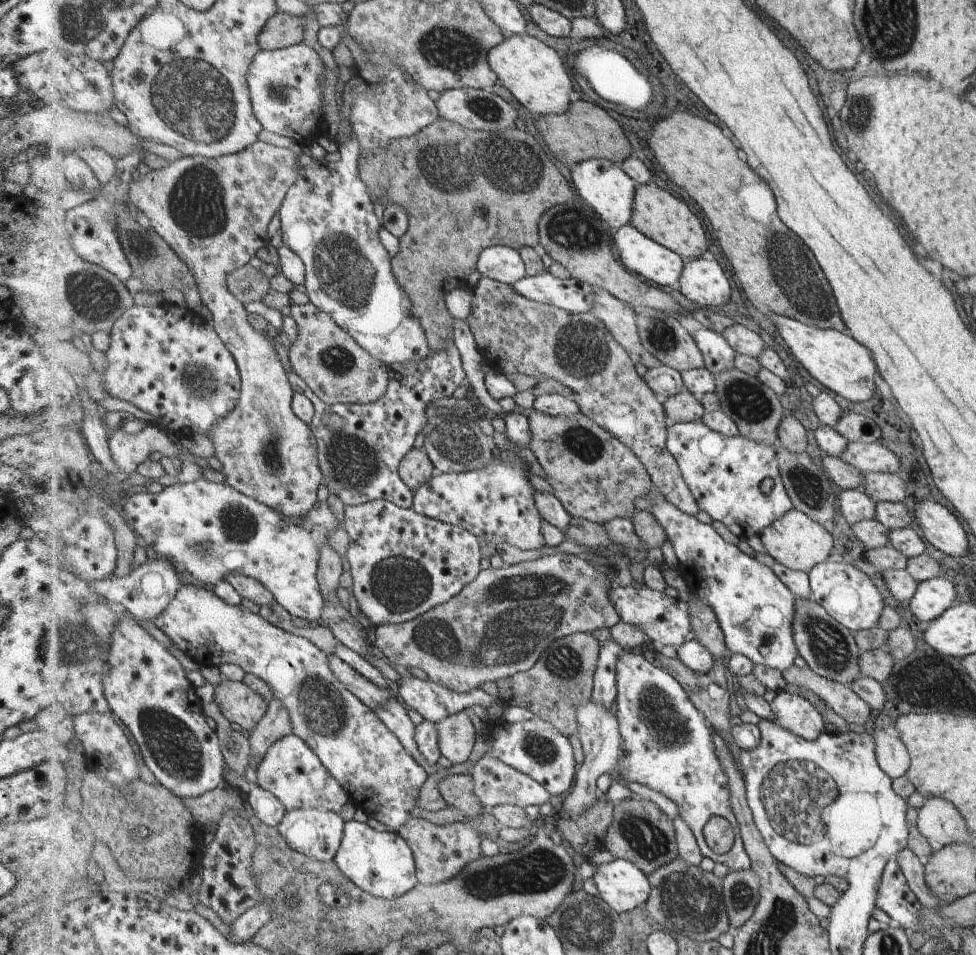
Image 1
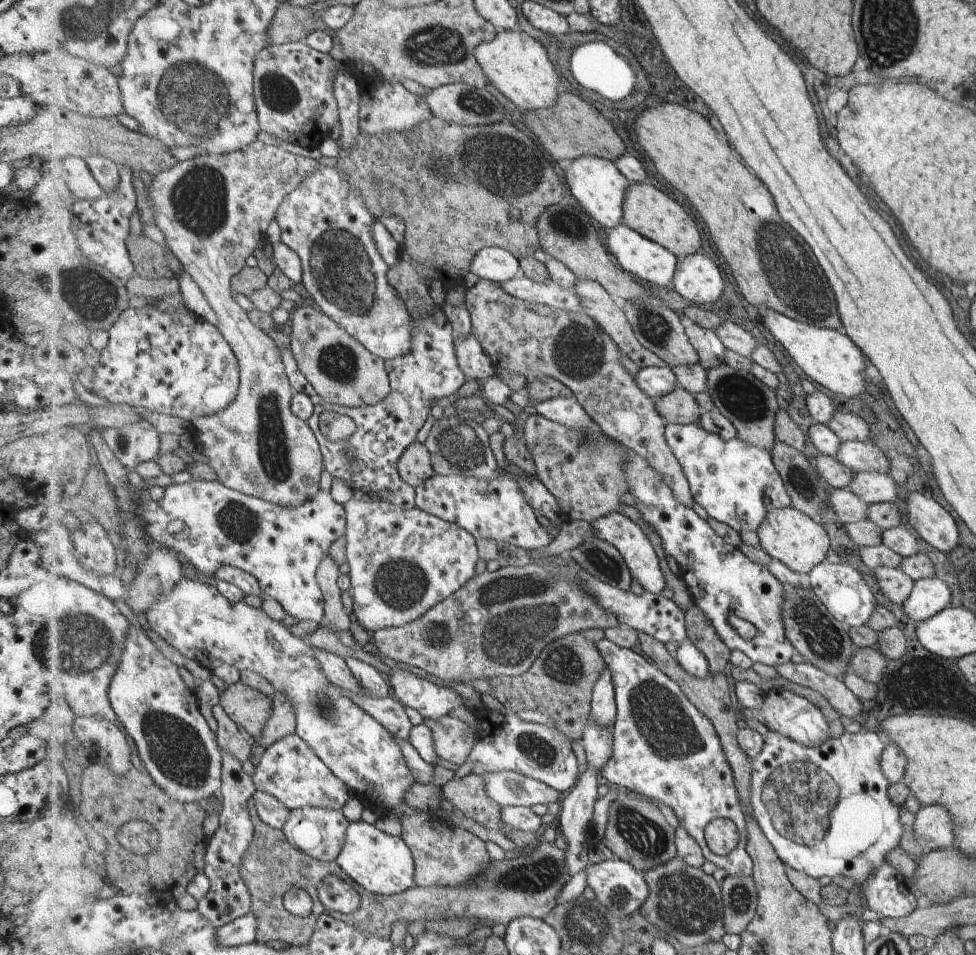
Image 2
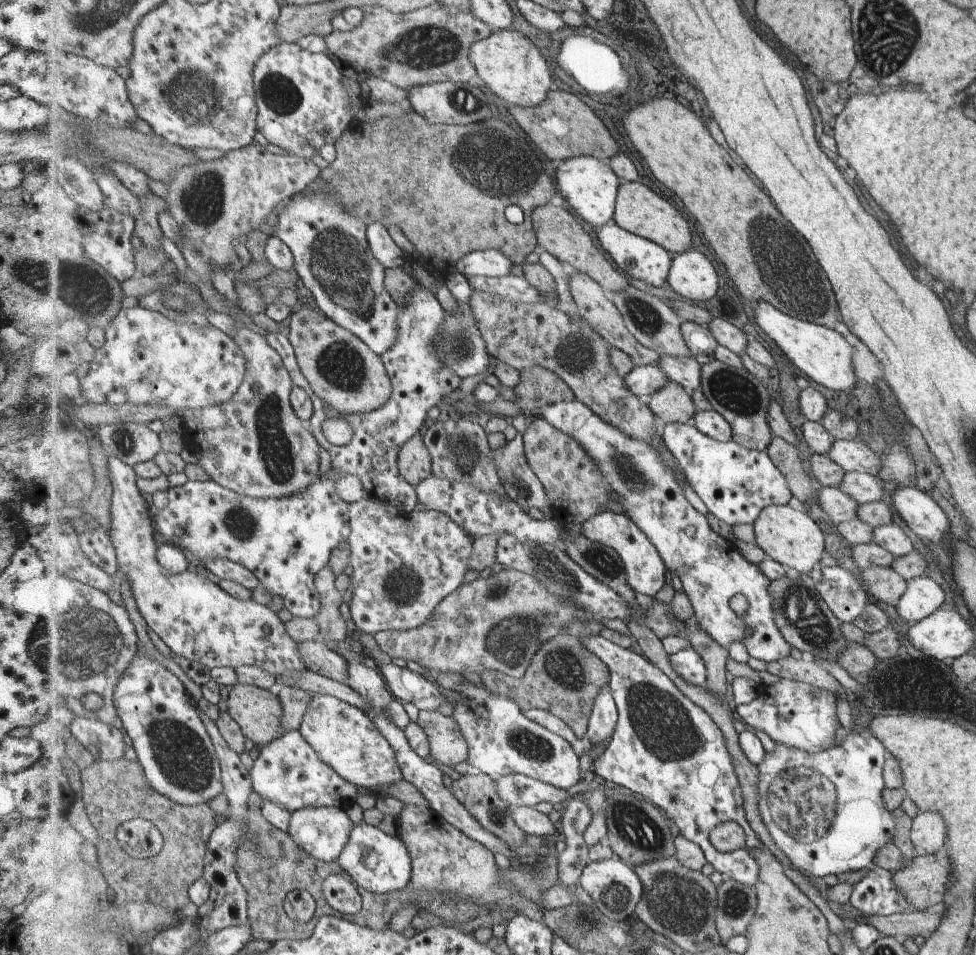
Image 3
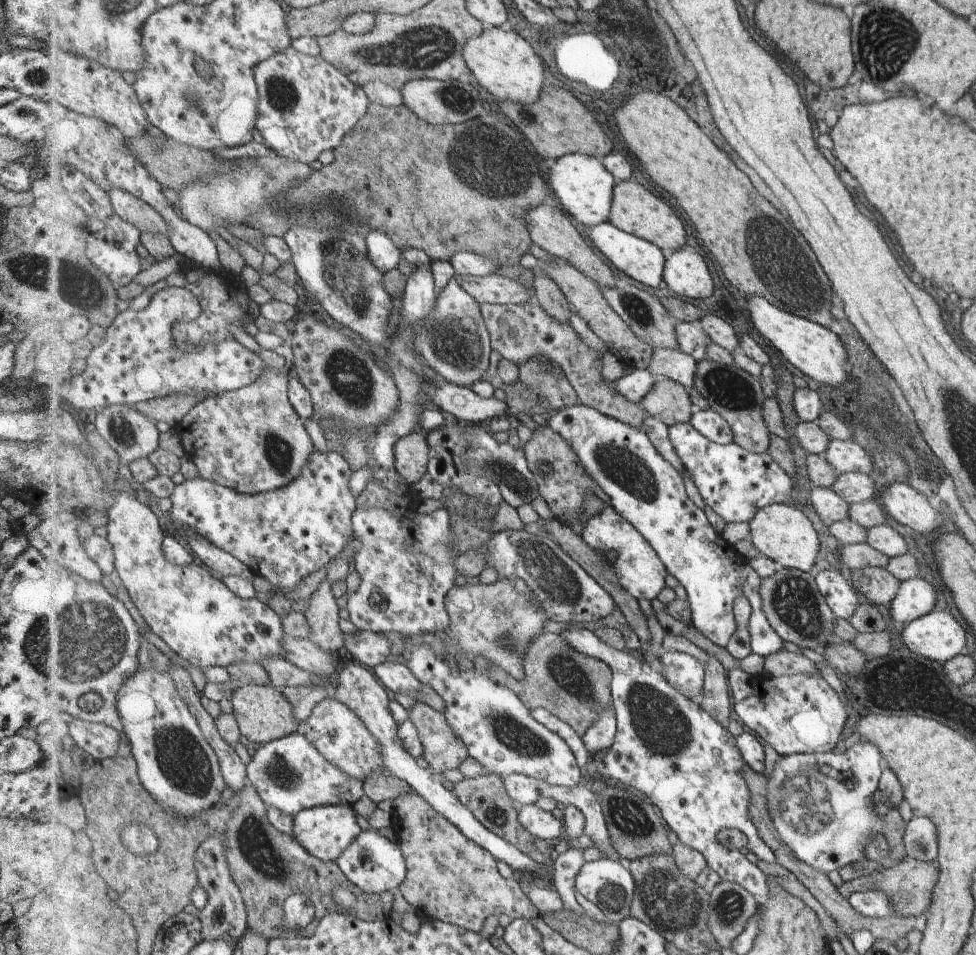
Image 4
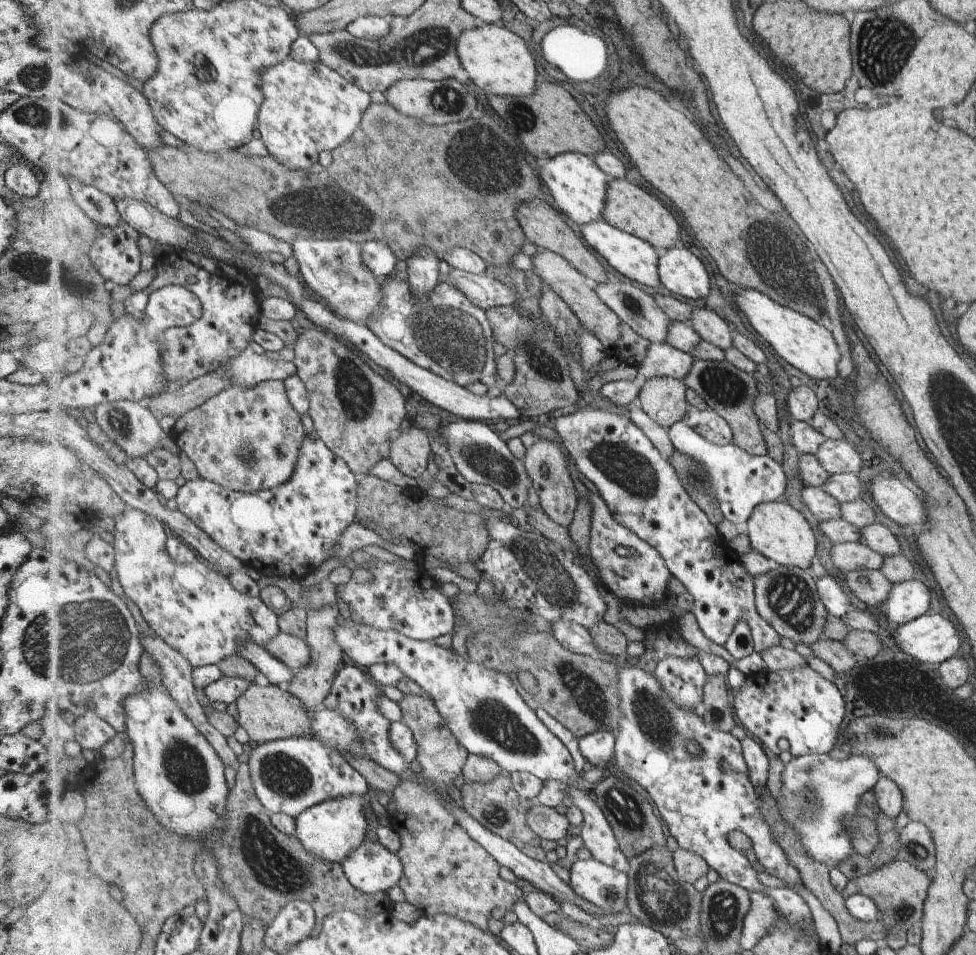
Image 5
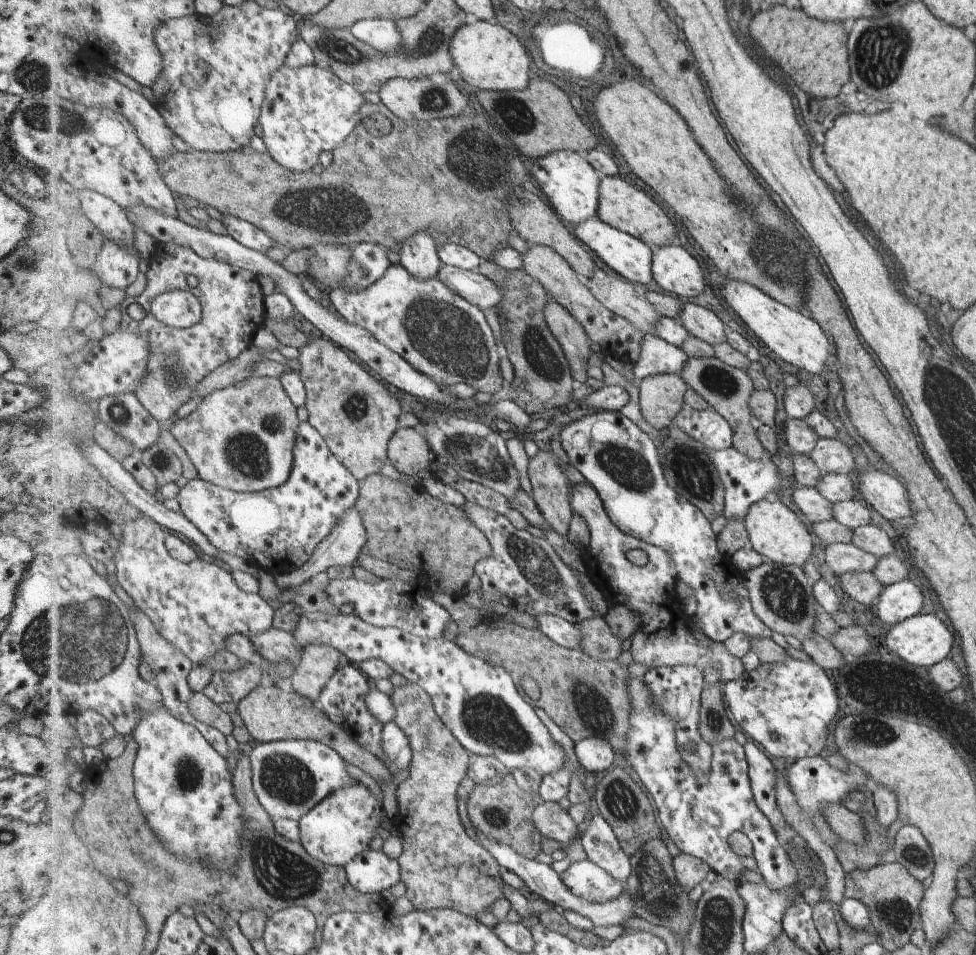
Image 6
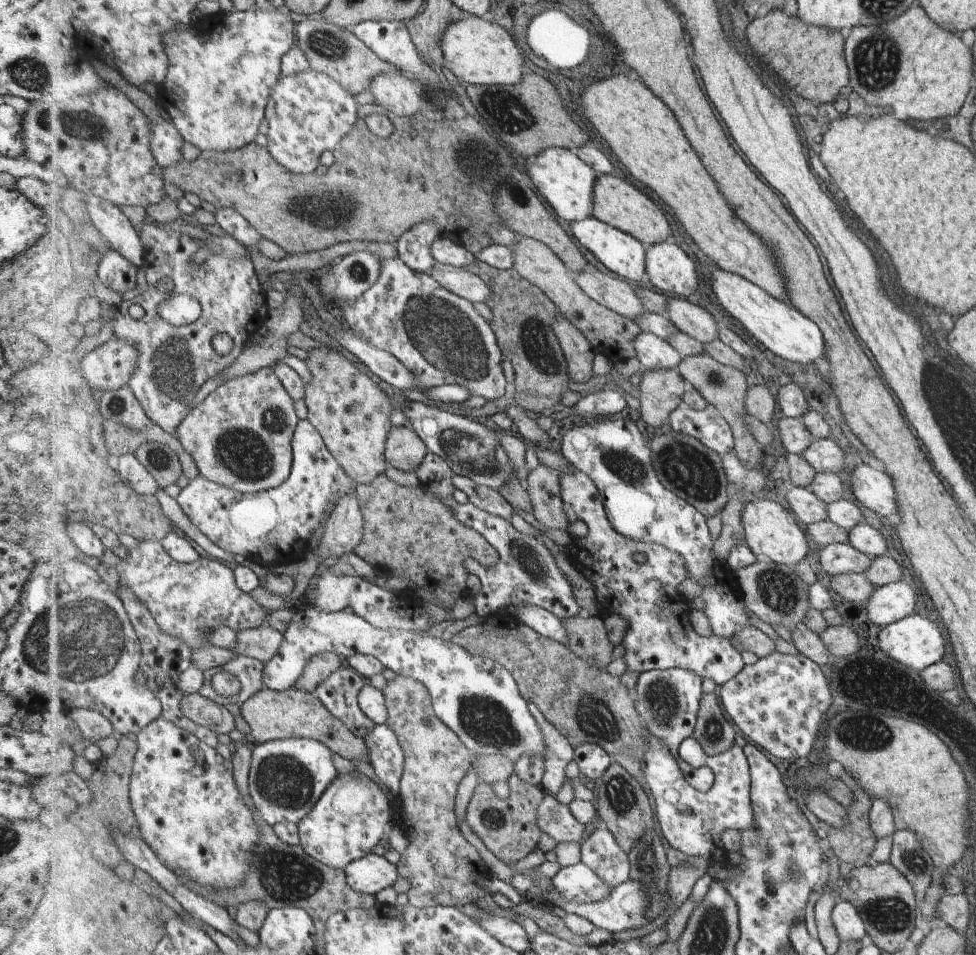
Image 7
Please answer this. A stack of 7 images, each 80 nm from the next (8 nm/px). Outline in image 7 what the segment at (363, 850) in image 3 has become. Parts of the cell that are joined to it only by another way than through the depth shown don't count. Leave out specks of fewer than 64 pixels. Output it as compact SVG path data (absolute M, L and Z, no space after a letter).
M371 853L364 856L362 859L352 862L351 865L345 870L348 883L359 893L368 895L379 894L381 890L393 886L399 880L398 865L395 866L387 860L387 858L377 856Z

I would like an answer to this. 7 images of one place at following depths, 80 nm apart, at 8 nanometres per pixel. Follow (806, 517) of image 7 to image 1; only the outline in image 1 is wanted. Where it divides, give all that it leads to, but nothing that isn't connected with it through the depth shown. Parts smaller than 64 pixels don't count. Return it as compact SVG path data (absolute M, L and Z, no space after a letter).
M859 489L842 490L838 496L838 508L851 526L859 521L876 518L877 503Z

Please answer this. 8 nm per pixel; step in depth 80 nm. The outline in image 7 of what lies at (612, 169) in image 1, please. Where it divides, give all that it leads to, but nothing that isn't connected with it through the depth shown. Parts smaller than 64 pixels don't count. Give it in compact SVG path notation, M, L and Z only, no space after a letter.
M561 147L545 149L532 160L527 161L527 174L536 190L553 205L554 212L563 220L578 221L589 217L593 212L594 182L598 174L577 156L576 151Z

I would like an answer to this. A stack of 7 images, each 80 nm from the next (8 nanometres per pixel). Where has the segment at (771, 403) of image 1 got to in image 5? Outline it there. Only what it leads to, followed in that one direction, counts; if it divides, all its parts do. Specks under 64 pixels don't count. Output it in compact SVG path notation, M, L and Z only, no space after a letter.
M696 359L684 381L731 425L731 432L733 432L731 443L755 456L768 454L769 449L762 433L763 425L754 409L756 398L761 394L761 390L751 373L737 368L727 360Z

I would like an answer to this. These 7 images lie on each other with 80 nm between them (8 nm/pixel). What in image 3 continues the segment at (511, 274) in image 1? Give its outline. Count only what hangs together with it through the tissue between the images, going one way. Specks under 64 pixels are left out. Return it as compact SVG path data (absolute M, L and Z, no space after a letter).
M495 250L473 251L457 261L457 272L466 277L503 277L511 272L512 262Z

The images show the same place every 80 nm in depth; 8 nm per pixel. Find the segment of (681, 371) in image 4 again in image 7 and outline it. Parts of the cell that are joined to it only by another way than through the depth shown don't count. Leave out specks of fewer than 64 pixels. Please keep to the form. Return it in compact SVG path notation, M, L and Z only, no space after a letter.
M643 331L634 338L640 370L628 378L633 388L639 388L642 376L655 369L675 369L683 360L681 353L669 341L652 332Z

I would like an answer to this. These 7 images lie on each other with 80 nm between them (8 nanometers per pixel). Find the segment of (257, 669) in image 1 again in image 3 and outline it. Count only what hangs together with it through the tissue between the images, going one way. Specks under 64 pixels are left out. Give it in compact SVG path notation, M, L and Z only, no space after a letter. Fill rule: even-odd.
M109 454L108 468L114 494L112 496L112 524L110 535L116 546L119 572L130 584L136 606L143 616L146 624L165 642L171 652L201 662L209 669L215 667L231 667L236 669L241 665L260 666L271 674L281 677L306 669L298 649L298 642L289 636L288 630L277 613L270 610L267 605L261 605L255 600L242 601L235 598L229 591L215 584L201 572L191 568L182 573L165 573L164 566L158 559L160 548L155 540L154 513L149 504L148 497L137 489L136 470L125 464L120 458ZM301 692L303 699L309 700L310 705L299 730L337 774L358 788L371 788L373 792L381 786L399 782L404 778L394 748L363 708L353 706L352 703L333 695L308 693L305 696L304 692Z

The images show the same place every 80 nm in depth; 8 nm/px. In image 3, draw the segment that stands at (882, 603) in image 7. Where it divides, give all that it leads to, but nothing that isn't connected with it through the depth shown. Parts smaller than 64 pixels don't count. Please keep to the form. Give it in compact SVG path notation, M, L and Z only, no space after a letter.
M923 576L907 579L903 594L893 606L899 618L911 624L927 617L941 602L941 587L931 578Z

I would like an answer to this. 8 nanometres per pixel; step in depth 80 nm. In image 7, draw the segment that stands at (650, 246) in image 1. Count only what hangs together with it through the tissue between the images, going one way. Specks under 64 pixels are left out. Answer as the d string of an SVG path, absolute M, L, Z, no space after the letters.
M594 215L569 223L570 231L606 268L623 276L630 282L650 280L646 271L646 249L640 239L617 227L604 223Z

